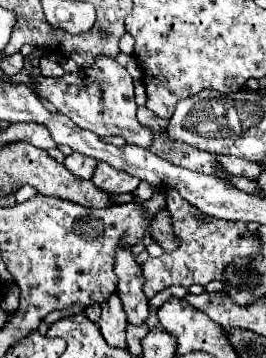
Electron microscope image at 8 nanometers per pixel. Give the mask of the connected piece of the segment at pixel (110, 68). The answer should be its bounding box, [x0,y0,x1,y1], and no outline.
[33,58,153,148]

